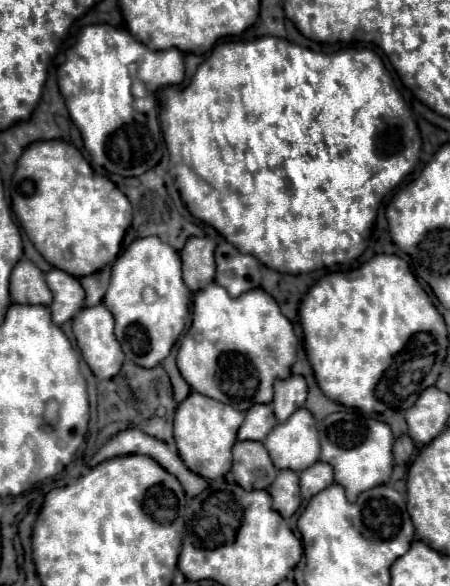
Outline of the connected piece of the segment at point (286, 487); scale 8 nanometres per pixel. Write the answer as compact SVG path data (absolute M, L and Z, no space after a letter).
M278 471L278 479L268 487L268 493L274 499L274 509L284 517L292 517L300 507L300 491L298 491L298 473L294 471Z

